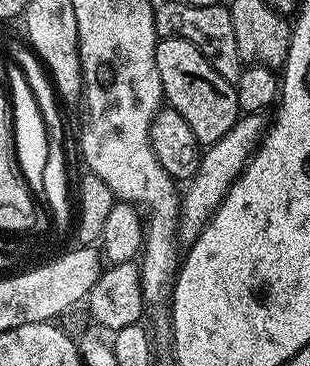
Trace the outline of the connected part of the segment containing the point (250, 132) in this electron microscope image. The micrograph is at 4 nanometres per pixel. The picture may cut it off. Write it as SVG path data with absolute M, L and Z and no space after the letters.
M246 114L239 118L216 143L209 145L203 151L200 158L200 170L185 185L180 196L178 206L178 242L179 245L189 246L196 242L196 238L204 230L204 226L212 218L212 214L222 205L222 199L228 194L232 182L244 170L244 166L250 161L250 155L254 153L264 135L264 120L258 114Z

